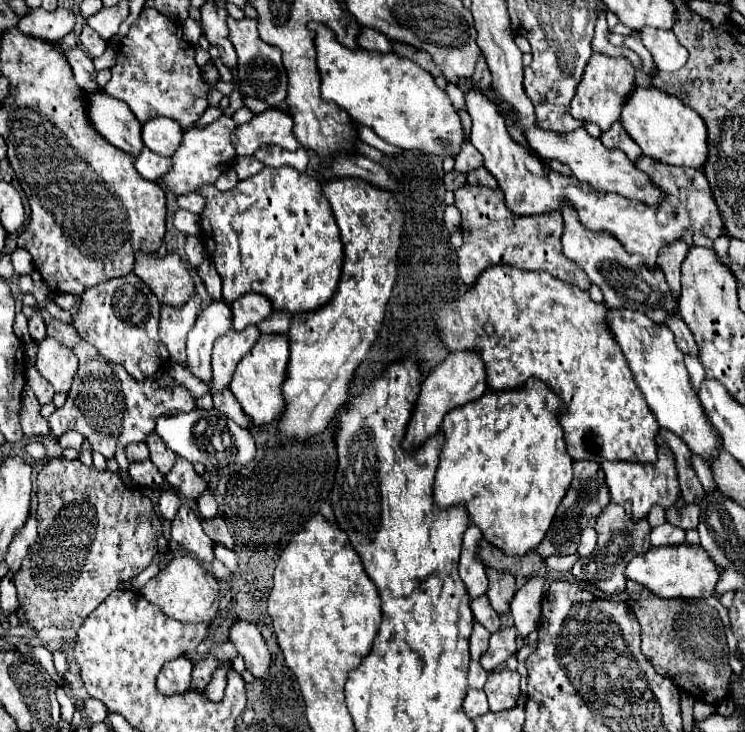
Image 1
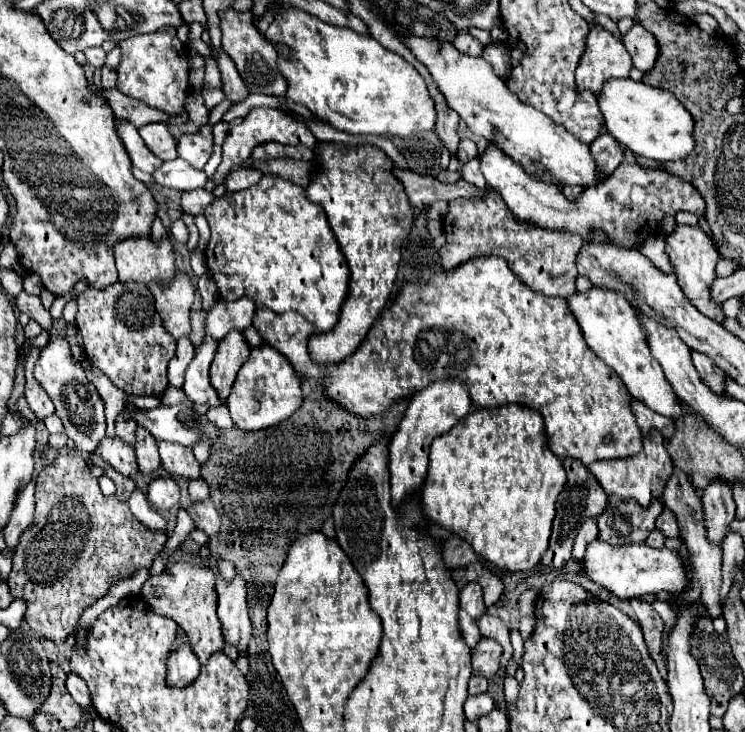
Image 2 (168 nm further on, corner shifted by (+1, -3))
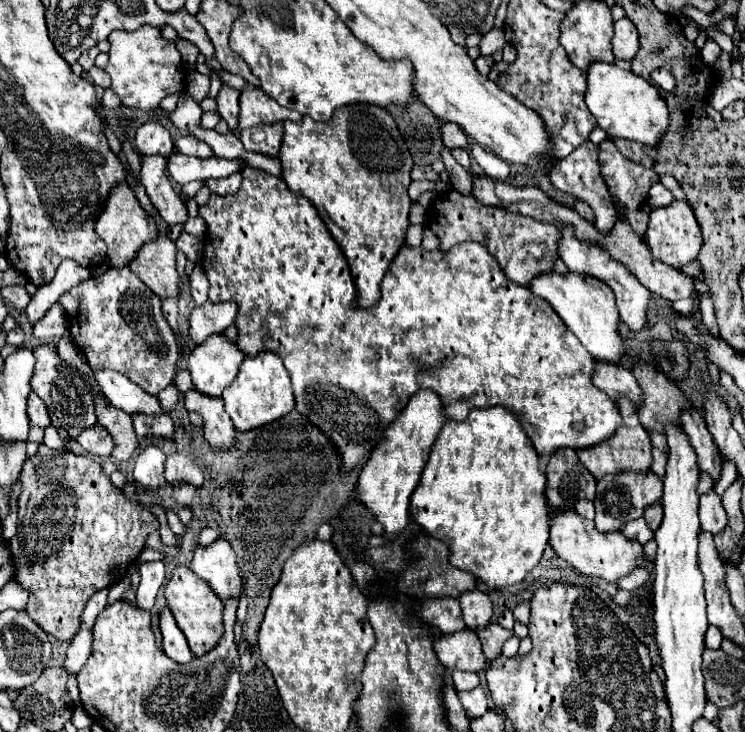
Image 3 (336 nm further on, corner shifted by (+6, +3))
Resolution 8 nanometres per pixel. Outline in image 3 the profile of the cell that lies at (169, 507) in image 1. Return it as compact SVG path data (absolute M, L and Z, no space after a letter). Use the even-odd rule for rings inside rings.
M156 446L142 450L136 458L134 482L152 492L166 488L168 482L164 478L164 460L166 460L166 456Z

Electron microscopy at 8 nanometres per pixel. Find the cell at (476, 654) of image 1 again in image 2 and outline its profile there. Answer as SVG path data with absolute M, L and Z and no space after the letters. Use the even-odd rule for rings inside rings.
M459 610L459 630L461 630L461 636L469 648L477 646L477 642L481 640L477 622L473 618L469 618L469 614L465 614L465 610Z

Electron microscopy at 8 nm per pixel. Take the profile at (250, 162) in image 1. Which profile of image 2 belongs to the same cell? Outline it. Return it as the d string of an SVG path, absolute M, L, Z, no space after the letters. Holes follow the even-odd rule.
M235 170L231 172L227 178L225 178L225 188L227 192L239 192L239 190L245 190L249 186L253 186L255 180L253 180L253 170Z

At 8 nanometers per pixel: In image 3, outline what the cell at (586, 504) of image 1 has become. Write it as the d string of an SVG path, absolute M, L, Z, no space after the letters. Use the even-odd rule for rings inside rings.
M560 448L546 466L546 498L552 512L574 510L576 500L594 500L596 478L580 464L576 450Z

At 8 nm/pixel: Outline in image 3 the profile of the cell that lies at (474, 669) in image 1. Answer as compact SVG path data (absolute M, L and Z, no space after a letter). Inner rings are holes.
M454 670L452 672L452 682L454 682L456 690L472 690L472 688L476 688L480 684L478 674L464 672L464 670Z

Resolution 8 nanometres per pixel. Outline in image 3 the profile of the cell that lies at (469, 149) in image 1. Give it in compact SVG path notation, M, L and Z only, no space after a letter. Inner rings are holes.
M446 122L446 124L442 124L440 132L442 132L444 144L446 144L450 150L452 150L452 148L468 148L468 136L462 132L462 128L460 128L458 124Z

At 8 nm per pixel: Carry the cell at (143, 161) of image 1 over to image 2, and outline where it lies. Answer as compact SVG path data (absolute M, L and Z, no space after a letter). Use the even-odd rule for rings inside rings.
M181 158L163 162L161 170L157 170L157 174L153 174L153 178L157 184L167 186L167 188L175 188L181 192L197 190L197 188L203 188L207 184L207 174L203 170L191 168Z

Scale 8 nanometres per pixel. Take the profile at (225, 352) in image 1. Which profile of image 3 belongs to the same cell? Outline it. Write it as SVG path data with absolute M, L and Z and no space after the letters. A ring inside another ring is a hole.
M224 334L210 336L204 344L196 346L188 358L194 388L208 396L220 396L222 390L234 382L244 358L240 348Z

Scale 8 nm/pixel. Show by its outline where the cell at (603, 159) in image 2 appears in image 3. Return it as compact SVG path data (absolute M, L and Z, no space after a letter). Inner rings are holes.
M588 140L588 142L580 144L570 156L562 158L562 160L552 168L552 172L550 172L548 176L550 176L550 182L552 182L558 190L562 190L562 192L566 192L566 194L572 194L572 196L576 196L576 198L580 198L580 200L584 200L584 202L594 210L594 218L596 218L594 224L596 224L596 228L598 228L600 232L608 232L608 230L614 226L614 222L616 222L616 218L618 218L618 212L616 212L616 208L614 208L614 204L612 204L612 200L610 200L608 186L606 186L606 182L604 182L598 152L600 152L600 146Z

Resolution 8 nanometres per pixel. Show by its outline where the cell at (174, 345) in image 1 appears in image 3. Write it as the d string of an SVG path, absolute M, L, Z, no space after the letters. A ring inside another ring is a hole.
M160 232L158 240L146 244L140 256L132 260L130 270L158 296L158 298L178 298L180 296L180 276L176 270L176 244L170 236Z

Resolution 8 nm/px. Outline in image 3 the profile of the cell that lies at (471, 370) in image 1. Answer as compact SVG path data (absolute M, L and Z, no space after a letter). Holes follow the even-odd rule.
M428 390L416 392L412 400L408 400L404 412L400 412L400 416L396 418L396 424L392 424L392 428L384 432L384 440L380 440L380 444L372 450L370 460L360 472L356 484L358 498L364 500L378 522L384 524L384 532L388 538L400 534L408 524L410 496L420 480L420 472L428 460L428 452L444 424L446 420L440 412L440 396Z

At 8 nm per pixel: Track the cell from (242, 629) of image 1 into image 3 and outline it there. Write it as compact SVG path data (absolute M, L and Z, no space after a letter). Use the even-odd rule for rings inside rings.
M218 538L208 548L198 546L194 550L190 568L210 584L210 588L216 592L216 596L224 604L232 598L234 600L242 598L244 584L242 584L238 562L236 562L236 554L224 538Z

